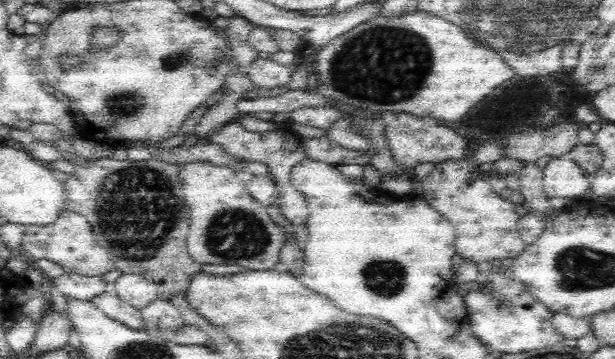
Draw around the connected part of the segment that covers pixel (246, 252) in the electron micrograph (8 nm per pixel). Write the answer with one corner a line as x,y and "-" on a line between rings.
193,161
177,165
183,188
184,202
189,211
187,252
200,264
238,264
242,270
267,271
278,264
286,237
286,229
274,223
265,207
247,191
245,179
227,166
208,161

